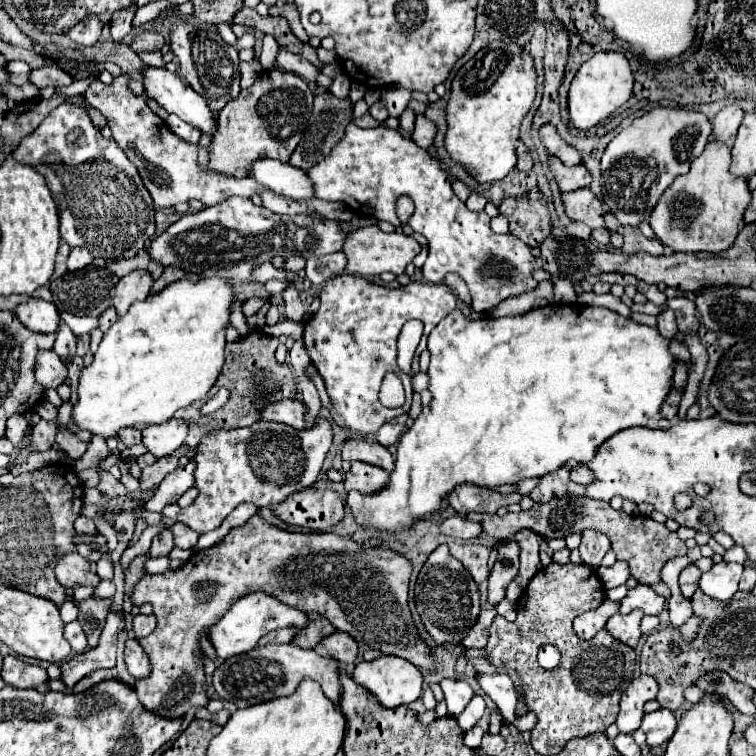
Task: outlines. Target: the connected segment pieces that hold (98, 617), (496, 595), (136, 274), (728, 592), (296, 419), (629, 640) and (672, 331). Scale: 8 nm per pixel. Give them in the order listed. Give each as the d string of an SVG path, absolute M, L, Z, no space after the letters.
M88 598L88 600L80 602L78 622L82 624L82 628L86 632L90 648L98 646L98 638L100 638L100 632L104 628L104 620L106 620L108 612L110 612L110 600Z
M510 540L498 548L498 560L488 578L488 602L498 604L506 596L506 586L518 576L520 568L520 546Z
M134 270L128 276L120 278L120 282L116 284L116 294L112 298L112 306L116 308L118 316L124 316L132 302L146 300L150 294L150 286L152 276L148 274L148 270Z
M718 562L700 576L698 586L714 600L730 600L738 592L738 582L744 566L736 562Z
M282 400L282 402L272 402L266 404L262 410L264 420L276 420L276 422L286 422L292 428L304 430L306 428L306 406L300 400Z
M632 610L630 614L614 614L608 624L606 630L620 642L636 648L642 632L640 632L640 620L642 620L644 612L642 610Z
M668 308L666 314L658 314L658 332L664 338L676 338L676 320L674 320L674 312Z

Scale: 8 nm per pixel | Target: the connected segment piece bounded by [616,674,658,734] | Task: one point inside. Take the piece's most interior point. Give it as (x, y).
(644, 688)

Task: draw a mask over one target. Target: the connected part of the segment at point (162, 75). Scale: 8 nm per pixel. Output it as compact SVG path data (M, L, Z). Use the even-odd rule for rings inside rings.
M148 68L144 72L144 88L166 112L178 114L184 122L198 128L202 134L214 134L218 124L212 110L206 106L206 98L182 84L182 78L166 72L164 68Z

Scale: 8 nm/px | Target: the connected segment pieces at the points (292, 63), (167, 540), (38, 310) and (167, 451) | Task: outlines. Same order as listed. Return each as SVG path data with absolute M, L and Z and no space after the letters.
M280 50L278 56L276 56L276 66L286 70L286 72L294 72L298 74L300 78L304 78L308 84L316 84L316 78L320 74L320 70L310 64L308 60L304 60L302 56L296 56L296 54L290 54L286 50Z
M162 530L160 534L154 536L152 540L152 546L150 546L150 558L160 558L160 556L168 556L174 548L174 542L172 542L172 532L170 530Z
M32 298L30 302L20 304L16 308L16 316L28 330L38 334L54 334L58 332L60 326L60 316L56 306L40 298Z
M168 420L164 424L148 426L142 430L142 444L148 448L154 458L170 456L174 450L178 450L186 440L188 426L184 420Z

